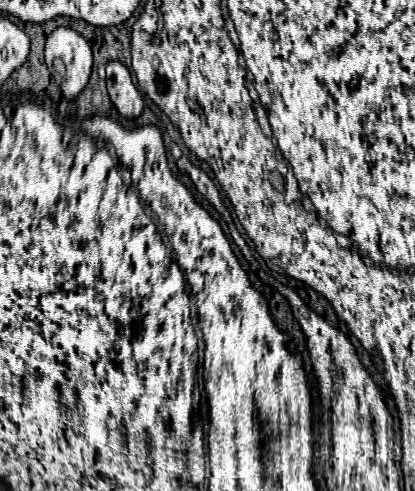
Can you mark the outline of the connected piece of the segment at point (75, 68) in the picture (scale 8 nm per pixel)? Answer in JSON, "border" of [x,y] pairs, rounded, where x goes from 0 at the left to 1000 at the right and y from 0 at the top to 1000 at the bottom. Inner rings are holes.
{"border":[[[169,55],[130,59],[106,96],[111,132],[125,141],[130,120],[149,120],[159,145],[154,161],[135,161],[154,198],[178,202],[212,169],[222,149],[222,100],[212,84]]]}

